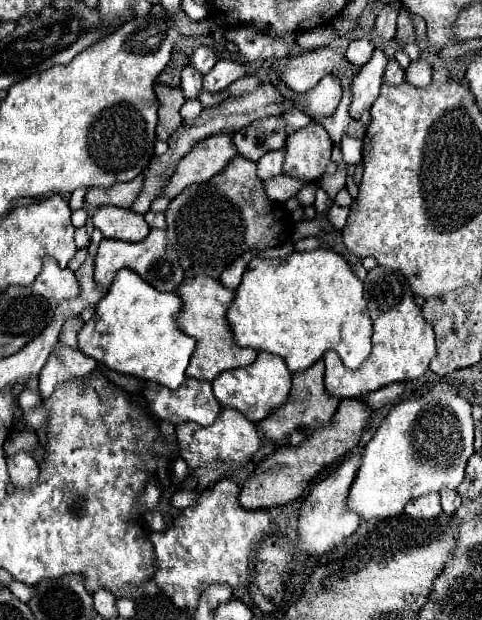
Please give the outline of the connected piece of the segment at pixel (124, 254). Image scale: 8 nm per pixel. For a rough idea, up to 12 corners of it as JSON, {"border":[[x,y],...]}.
{"border":[[164,229],[140,243],[104,237],[94,259],[98,289],[116,271],[136,271],[158,291],[174,291],[184,271]]}

